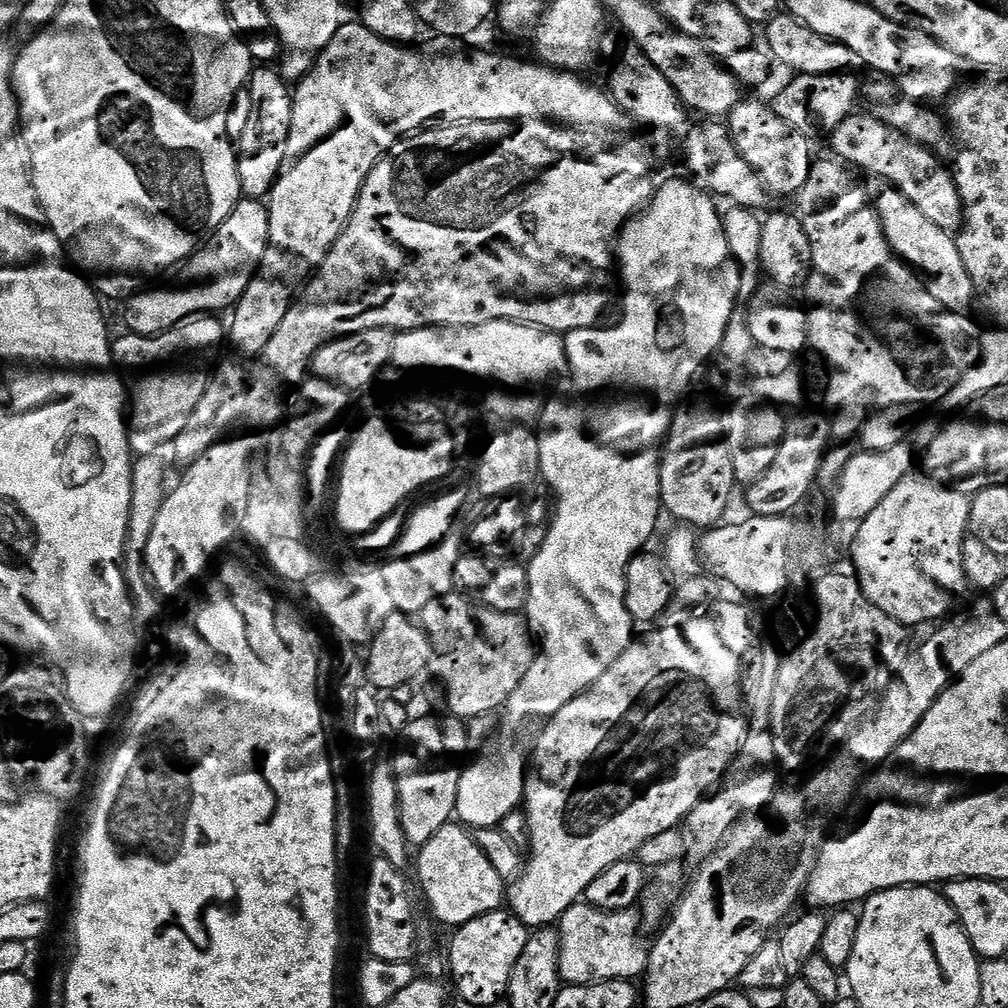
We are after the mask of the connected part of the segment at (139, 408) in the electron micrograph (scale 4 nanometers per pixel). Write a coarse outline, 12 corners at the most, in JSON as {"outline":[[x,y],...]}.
{"outline":[[193,318],[127,334],[128,440],[137,457],[175,445],[210,372],[220,328]]}

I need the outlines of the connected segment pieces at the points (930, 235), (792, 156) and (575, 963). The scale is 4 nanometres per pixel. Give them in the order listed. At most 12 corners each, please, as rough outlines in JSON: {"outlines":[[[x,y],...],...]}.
{"outlines":[[[888,186],[874,207],[897,256],[948,312],[977,299],[956,236]],[[767,103],[730,114],[732,141],[769,193],[795,197],[814,163],[809,137]],[[571,904],[558,921],[565,985],[635,981],[649,941],[636,908]]]}

